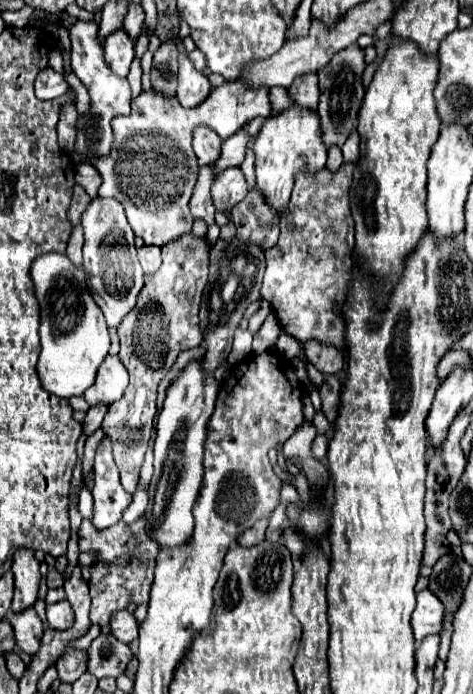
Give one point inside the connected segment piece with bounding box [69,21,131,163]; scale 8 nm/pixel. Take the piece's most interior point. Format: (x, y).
(110, 95)

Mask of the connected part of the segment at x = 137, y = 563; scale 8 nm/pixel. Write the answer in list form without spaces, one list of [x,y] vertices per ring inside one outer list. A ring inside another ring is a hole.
[[[144,517],[128,525],[119,521],[115,525],[99,530],[94,528],[89,519],[83,519],[78,531],[78,545],[81,553],[95,553],[95,561],[91,565],[91,625],[105,627],[109,623],[109,615],[113,611],[125,609],[129,601],[147,603],[149,589],[153,581],[153,563],[159,551],[155,539],[146,533]]]

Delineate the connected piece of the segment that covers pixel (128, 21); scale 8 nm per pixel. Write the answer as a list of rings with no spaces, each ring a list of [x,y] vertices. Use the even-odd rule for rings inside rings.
[[[131,3],[131,5],[129,5],[129,11],[127,11],[127,15],[125,15],[125,21],[123,21],[123,29],[127,31],[127,35],[129,35],[133,41],[141,35],[143,19],[145,19],[145,15],[143,15],[141,5]]]

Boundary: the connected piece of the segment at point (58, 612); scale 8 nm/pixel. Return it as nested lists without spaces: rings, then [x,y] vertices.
[[[63,599],[59,603],[53,603],[53,605],[47,605],[47,623],[49,623],[49,627],[59,629],[59,631],[73,627],[75,613],[73,613],[67,599]]]

